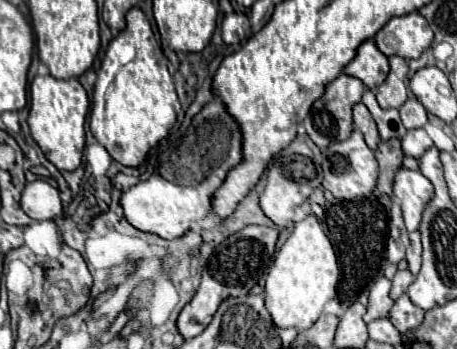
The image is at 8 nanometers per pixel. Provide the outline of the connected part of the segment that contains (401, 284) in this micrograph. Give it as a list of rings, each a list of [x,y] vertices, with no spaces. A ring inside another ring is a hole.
[[[399,270],[397,274],[395,274],[395,278],[393,278],[393,288],[391,288],[391,298],[393,300],[397,300],[407,288],[409,288],[409,284],[415,280],[415,276],[409,272],[409,270]]]

